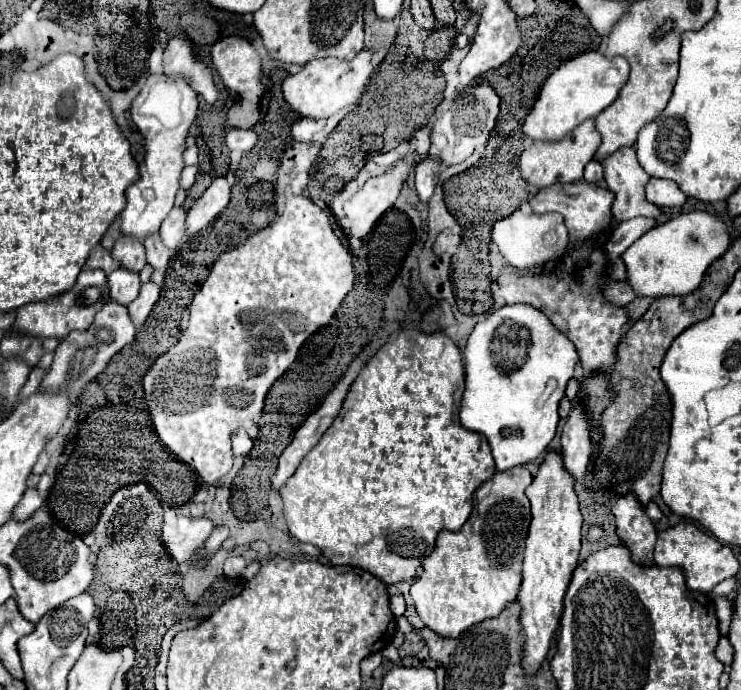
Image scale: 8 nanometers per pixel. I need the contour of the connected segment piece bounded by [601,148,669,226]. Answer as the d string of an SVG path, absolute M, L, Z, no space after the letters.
M635 148L617 150L615 154L611 154L601 164L603 164L603 168L607 164L605 182L607 182L609 190L615 192L615 200L613 200L613 206L611 206L615 222L625 222L627 218L635 218L635 216L647 216L647 218L655 220L655 226L659 226L659 224L665 224L669 220L669 214L665 214L663 210L659 210L657 206L653 206L645 200L645 184L649 182L649 174L639 166L639 160L635 156Z

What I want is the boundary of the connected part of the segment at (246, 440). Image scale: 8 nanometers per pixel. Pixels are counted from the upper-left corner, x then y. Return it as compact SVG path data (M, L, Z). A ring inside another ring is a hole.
M237 430L233 434L233 452L235 456L247 455L253 447L253 440L247 436L245 430Z

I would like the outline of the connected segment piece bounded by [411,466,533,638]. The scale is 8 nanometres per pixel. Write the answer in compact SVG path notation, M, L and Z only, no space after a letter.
M525 466L495 472L473 496L473 512L459 532L441 530L435 550L425 558L421 576L411 586L411 598L423 624L439 636L457 638L463 630L499 616L517 598L521 562L531 522L531 504L525 496L531 484Z

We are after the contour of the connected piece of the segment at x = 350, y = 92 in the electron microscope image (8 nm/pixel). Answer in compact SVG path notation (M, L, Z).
M361 50L351 62L343 62L337 58L319 58L307 62L305 68L293 76L283 80L283 98L301 118L311 120L327 120L331 114L339 112L345 106L351 106L365 92L373 66L371 66L371 50Z

